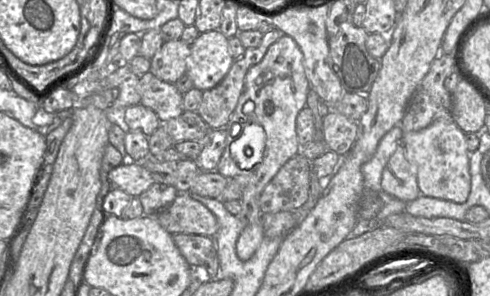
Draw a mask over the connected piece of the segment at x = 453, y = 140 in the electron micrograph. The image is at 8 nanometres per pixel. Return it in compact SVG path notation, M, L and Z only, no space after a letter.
M443 117L424 129L404 133L402 144L407 159L415 169L421 195L455 203L464 203L468 199L471 190L470 153L465 133L452 117Z

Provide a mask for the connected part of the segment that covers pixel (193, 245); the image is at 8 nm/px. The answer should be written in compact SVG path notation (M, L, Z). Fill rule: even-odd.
M173 234L173 241L193 269L202 269L215 251L213 237L196 234Z

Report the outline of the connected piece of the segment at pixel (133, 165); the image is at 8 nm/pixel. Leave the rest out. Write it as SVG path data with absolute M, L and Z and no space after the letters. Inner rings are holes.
M124 157L123 164L112 169L108 178L113 188L123 190L131 197L139 197L155 183L142 163Z

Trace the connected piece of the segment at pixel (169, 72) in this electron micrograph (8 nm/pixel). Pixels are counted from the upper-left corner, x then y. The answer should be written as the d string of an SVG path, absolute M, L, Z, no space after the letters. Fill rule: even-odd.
M182 39L164 41L151 58L150 72L159 79L176 83L187 71L190 45Z

